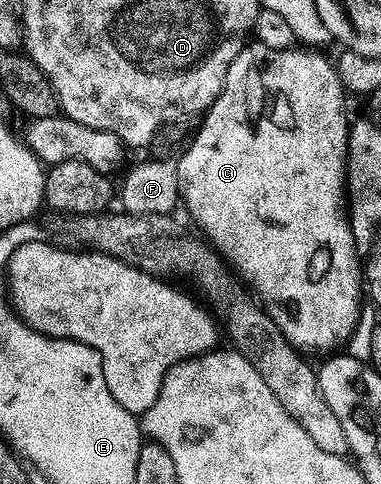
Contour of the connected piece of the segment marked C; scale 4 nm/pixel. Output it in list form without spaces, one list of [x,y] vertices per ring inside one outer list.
[[[256,40],[250,41],[246,46],[244,46],[243,49],[241,49],[239,56],[235,56],[235,60],[231,64],[231,68],[229,69],[227,76],[225,77],[225,83],[223,84],[223,88],[221,89],[221,94],[218,96],[218,98],[215,99],[213,105],[205,111],[203,115],[203,121],[205,121],[205,123],[203,123],[202,126],[198,128],[197,135],[195,135],[193,138],[193,143],[191,143],[191,138],[191,141],[184,147],[184,149],[180,151],[179,157],[176,159],[177,179],[179,180],[179,188],[181,189],[181,202],[183,203],[183,206],[186,206],[186,208],[189,209],[189,214],[191,217],[193,217],[194,224],[198,226],[198,228],[196,227],[196,229],[200,231],[202,235],[204,235],[209,245],[212,246],[213,249],[221,255],[222,259],[224,259],[224,261],[228,263],[228,265],[232,267],[234,271],[236,271],[236,273],[239,275],[240,281],[244,283],[244,285],[248,287],[248,289],[252,291],[252,293],[256,295],[256,297],[260,299],[262,303],[264,303],[263,309],[265,313],[271,316],[271,320],[279,328],[279,332],[283,332],[285,339],[289,341],[290,344],[294,346],[294,348],[296,348],[296,350],[302,351],[306,355],[325,353],[325,355],[328,355],[330,352],[340,351],[337,349],[339,349],[340,346],[342,349],[342,347],[344,347],[346,343],[348,343],[349,338],[352,336],[353,330],[355,329],[357,324],[357,319],[361,314],[361,307],[363,305],[363,262],[360,257],[357,259],[356,240],[358,239],[355,237],[355,233],[352,230],[350,214],[347,209],[346,158],[348,156],[348,136],[351,125],[351,118],[348,118],[348,116],[345,115],[345,98],[347,99],[347,91],[339,80],[336,65],[334,65],[334,63],[330,61],[330,59],[328,62],[328,60],[325,59],[321,54],[324,53],[310,52],[305,48],[276,50],[275,48],[267,48],[264,44]]]

